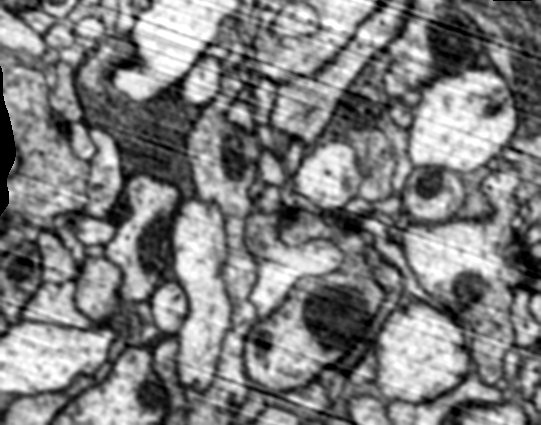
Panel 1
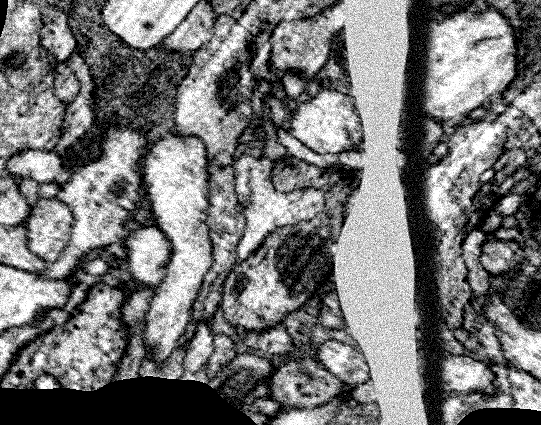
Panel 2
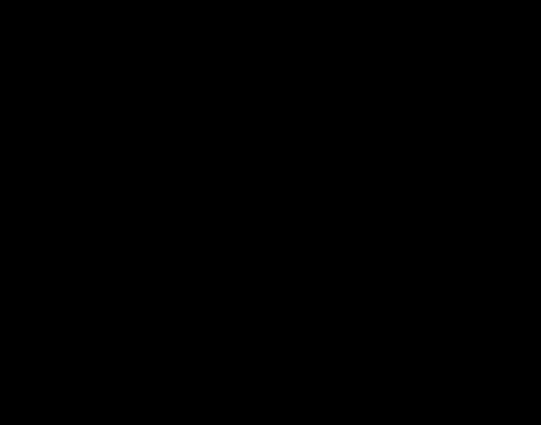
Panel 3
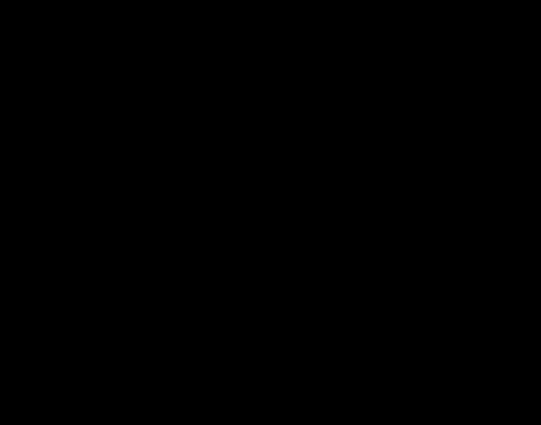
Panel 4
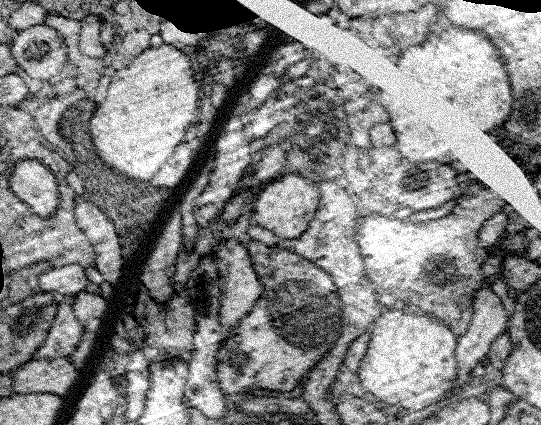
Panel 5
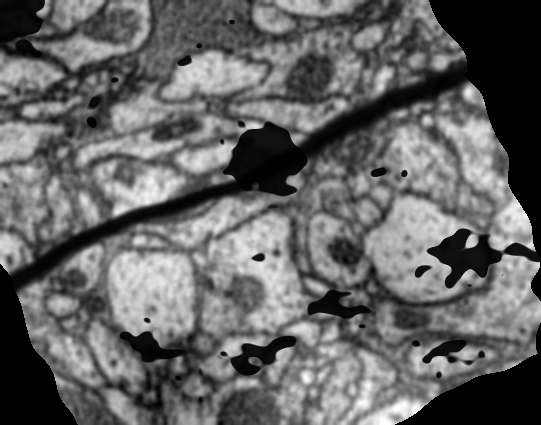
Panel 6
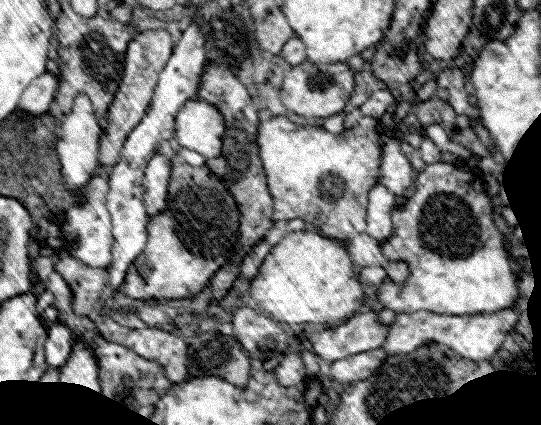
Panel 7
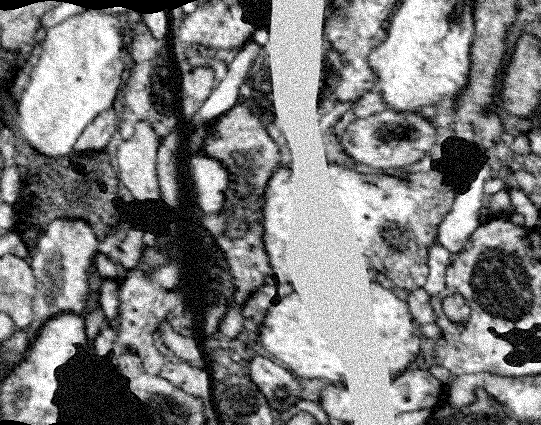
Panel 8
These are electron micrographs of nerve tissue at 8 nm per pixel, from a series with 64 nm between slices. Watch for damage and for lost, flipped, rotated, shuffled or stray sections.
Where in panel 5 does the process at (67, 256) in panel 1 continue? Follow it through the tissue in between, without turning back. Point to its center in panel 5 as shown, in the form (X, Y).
(63, 337)

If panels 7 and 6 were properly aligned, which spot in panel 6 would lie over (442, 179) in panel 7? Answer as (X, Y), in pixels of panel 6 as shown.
(292, 394)

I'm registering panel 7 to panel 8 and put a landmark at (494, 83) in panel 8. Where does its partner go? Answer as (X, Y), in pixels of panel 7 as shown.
(416, 21)

